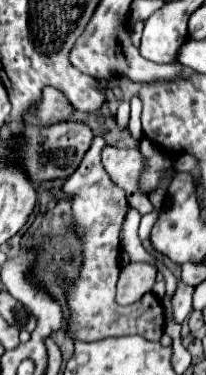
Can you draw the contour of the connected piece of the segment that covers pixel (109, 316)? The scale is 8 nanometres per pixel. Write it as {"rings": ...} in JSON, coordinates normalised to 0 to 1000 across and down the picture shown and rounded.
{"rings":[[[461,365],[442,397],[403,419],[374,456],[316,483],[306,509],[345,520],[354,573],[374,584],[374,616],[413,643],[413,696],[383,744],[325,781],[345,819],[335,899],[393,909],[481,909],[519,899],[684,893],[723,909],[772,909],[801,883],[801,824],[752,781],[704,781],[675,808],[587,819],[558,808],[558,755],[578,728],[578,621],[626,563],[607,509],[578,504],[519,467],[490,435],[490,397],[510,392],[500,365]]]}

